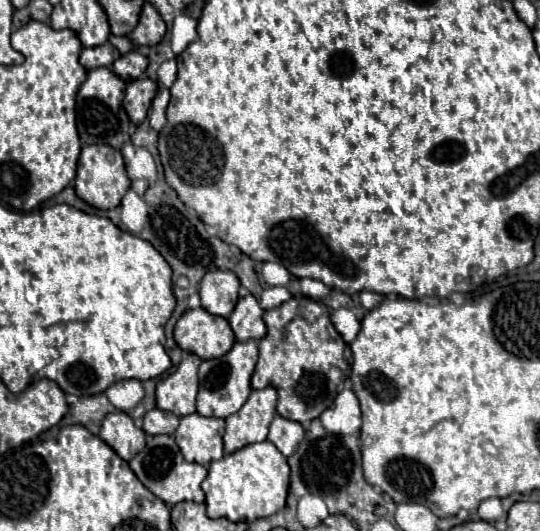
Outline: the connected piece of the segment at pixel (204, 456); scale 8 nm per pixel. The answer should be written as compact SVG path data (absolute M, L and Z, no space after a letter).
M188 414L180 418L176 430L176 444L188 462L210 464L224 456L224 420Z

